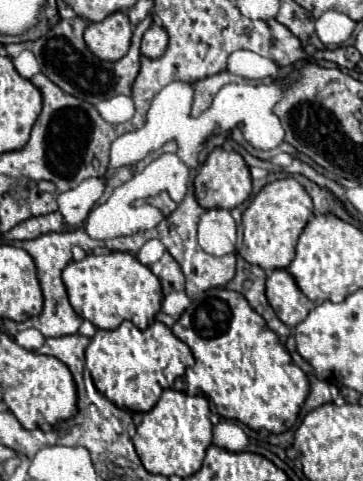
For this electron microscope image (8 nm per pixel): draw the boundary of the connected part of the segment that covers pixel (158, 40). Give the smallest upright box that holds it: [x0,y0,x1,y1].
[141,26,167,58]

